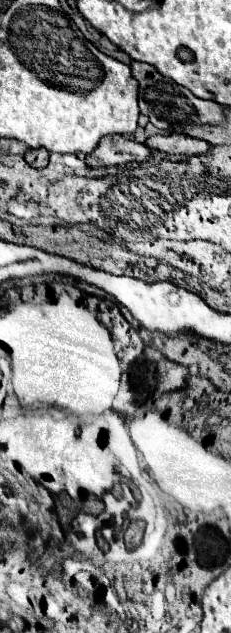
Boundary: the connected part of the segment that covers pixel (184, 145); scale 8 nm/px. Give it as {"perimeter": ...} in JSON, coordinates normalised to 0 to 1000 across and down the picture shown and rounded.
{"perimeter":[[[723,212],[723,215],[645,215],[628,224],[662,237],[697,237],[714,243],[784,243],[784,246],[844,246],[844,243],[896,243],[913,237],[913,227],[861,218],[827,218],[801,212]]]}

